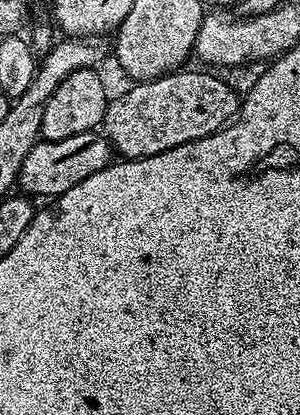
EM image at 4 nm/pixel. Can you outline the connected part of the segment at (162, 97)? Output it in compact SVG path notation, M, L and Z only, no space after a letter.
M178 69L168 75L161 75L157 79L134 82L129 85L133 87L127 88L122 95L117 95L114 99L112 96L106 102L103 134L122 160L151 157L155 153L175 149L175 145L187 145L187 141L199 141L211 133L220 131L238 114L239 95L236 95L219 76L212 75L217 73L209 69L189 70Z

